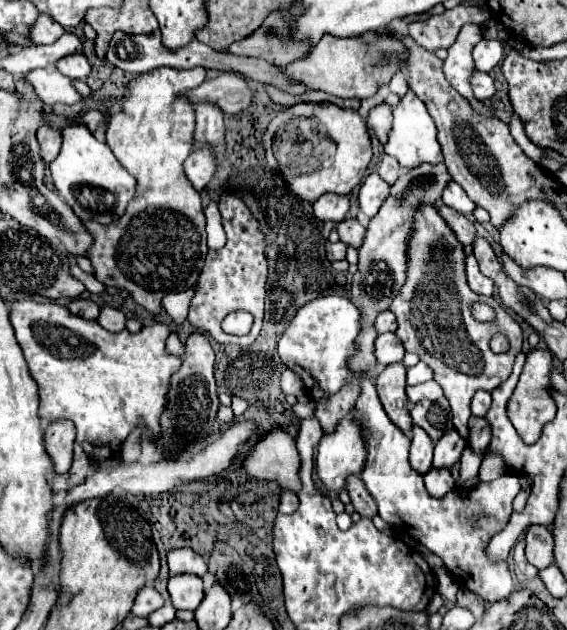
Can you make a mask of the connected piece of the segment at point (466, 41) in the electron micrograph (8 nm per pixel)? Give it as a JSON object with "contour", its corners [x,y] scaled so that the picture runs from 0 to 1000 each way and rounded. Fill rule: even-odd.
{"contour":[[[818,40],[808,52],[808,62],[790,78],[790,90],[783,94],[783,122],[794,129],[794,135],[829,160],[832,173],[847,179],[854,189],[871,189],[871,176],[861,173],[850,160],[843,160],[829,141],[829,116],[836,113],[832,100],[832,78],[843,65],[850,65],[850,43],[843,40]]]}

